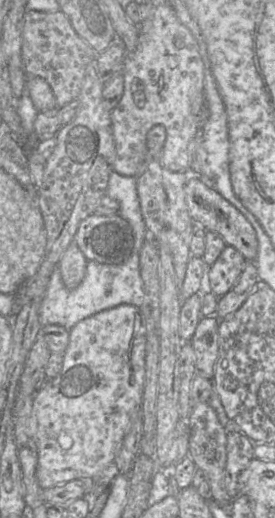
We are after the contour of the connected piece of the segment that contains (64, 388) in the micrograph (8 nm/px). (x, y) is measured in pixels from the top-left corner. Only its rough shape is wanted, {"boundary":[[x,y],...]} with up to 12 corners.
{"boundary":[[130,304],[69,330],[33,398],[42,489],[111,482],[142,409]]}

